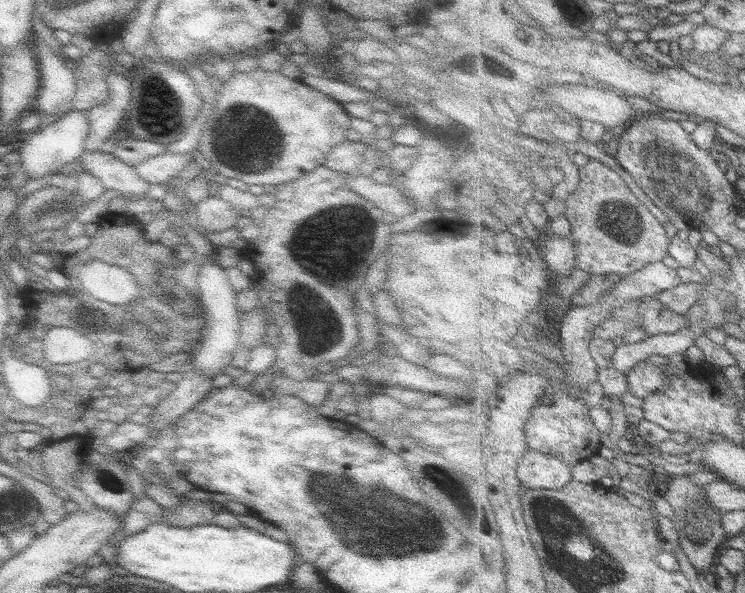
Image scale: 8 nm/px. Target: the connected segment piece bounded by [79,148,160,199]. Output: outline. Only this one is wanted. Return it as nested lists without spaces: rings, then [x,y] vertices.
[[[108,148],[96,153],[85,151],[79,161],[84,165],[83,172],[98,177],[107,190],[118,190],[121,194],[131,194],[138,199],[151,199],[160,193],[138,175],[136,167],[114,157]]]

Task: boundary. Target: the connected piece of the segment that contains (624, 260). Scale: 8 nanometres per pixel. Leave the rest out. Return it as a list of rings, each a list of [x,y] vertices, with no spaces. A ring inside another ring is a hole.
[[[590,159],[587,165],[580,168],[581,182],[577,191],[571,192],[566,198],[568,210],[565,215],[573,226],[578,269],[592,274],[618,274],[623,277],[638,272],[649,264],[662,262],[666,256],[670,256],[673,238],[668,236],[664,223],[659,222],[648,206],[638,200],[622,174],[610,168],[610,165],[610,162]]]

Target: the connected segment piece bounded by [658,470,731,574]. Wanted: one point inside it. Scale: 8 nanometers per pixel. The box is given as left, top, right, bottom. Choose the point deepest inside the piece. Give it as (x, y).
(700, 525)

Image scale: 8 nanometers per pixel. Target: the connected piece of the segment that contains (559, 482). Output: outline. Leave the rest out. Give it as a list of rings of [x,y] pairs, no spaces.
[[[529,448],[518,474],[529,489],[557,490],[573,482],[572,470],[573,466],[566,463],[561,456]]]

